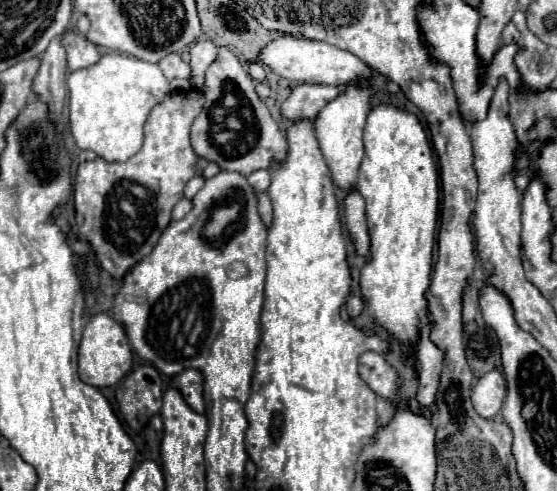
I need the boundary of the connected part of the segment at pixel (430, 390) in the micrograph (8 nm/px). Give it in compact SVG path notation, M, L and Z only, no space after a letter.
M427 324L417 342L417 376L419 376L419 388L417 388L417 402L419 408L429 408L435 402L435 392L439 386L441 376L441 364L443 364L443 352L429 340L431 324Z

